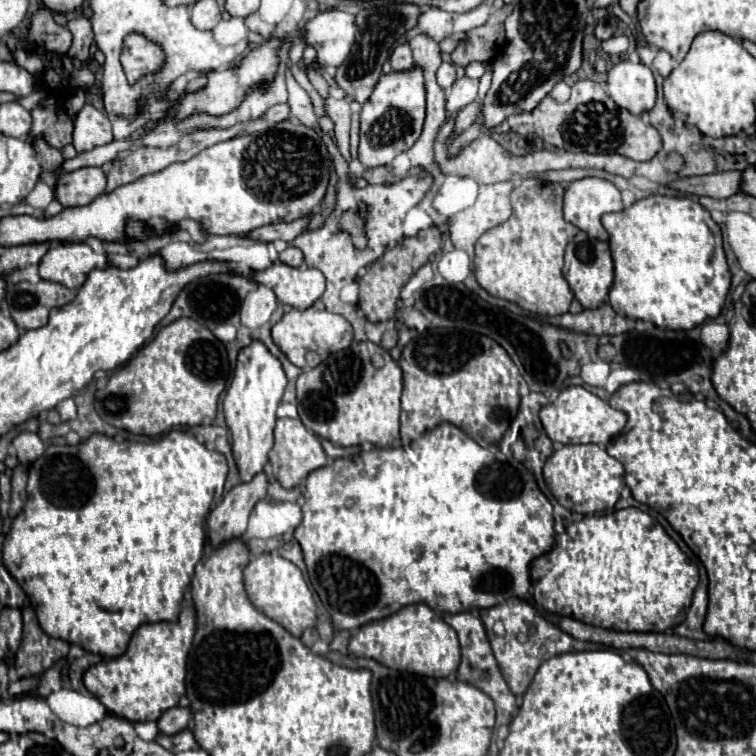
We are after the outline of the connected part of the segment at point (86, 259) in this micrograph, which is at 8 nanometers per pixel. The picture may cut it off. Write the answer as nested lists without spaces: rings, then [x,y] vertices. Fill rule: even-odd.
[[[53,244],[39,264],[39,274],[43,280],[77,290],[91,270],[107,266],[107,254],[93,252],[89,244]]]

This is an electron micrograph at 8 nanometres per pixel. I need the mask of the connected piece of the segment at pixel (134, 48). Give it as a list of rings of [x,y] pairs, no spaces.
[[[129,36],[123,50],[123,68],[131,84],[149,72],[157,72],[163,66],[163,52],[157,44],[143,40],[143,36]]]

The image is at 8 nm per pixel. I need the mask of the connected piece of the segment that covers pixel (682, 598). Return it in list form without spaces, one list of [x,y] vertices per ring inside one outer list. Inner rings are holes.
[[[623,508],[623,510],[613,510],[609,514],[603,514],[603,516],[583,516],[583,520],[573,522],[565,530],[565,534],[557,536],[557,544],[553,548],[531,564],[531,580],[533,580],[533,588],[535,588],[533,600],[537,606],[541,606],[547,612],[575,618],[579,622],[599,626],[599,628],[609,628],[609,630],[613,628],[613,630],[621,630],[621,632],[665,632],[667,628],[673,628],[685,620],[685,614],[691,606],[693,590],[699,584],[699,572],[697,572],[695,564],[687,562],[685,553],[667,536],[667,532],[663,530],[663,526],[659,522],[655,522],[649,514],[641,512],[639,508]]]

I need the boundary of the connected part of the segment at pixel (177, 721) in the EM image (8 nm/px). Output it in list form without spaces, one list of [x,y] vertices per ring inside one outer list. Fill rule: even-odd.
[[[173,706],[171,710],[167,710],[161,718],[159,718],[159,730],[167,732],[169,736],[175,732],[181,732],[183,728],[189,726],[191,722],[191,710],[189,708],[181,708],[181,706]]]

